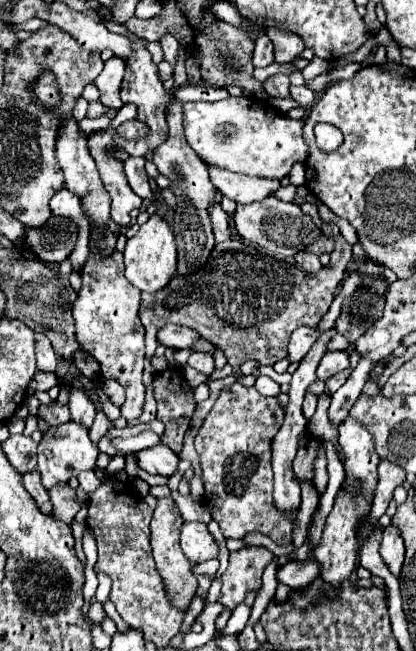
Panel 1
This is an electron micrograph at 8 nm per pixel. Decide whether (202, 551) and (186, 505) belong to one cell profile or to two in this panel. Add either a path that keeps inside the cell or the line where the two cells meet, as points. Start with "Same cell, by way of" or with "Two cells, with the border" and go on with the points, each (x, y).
Two cells, with the border (183, 522), (199, 521), (206, 524)

